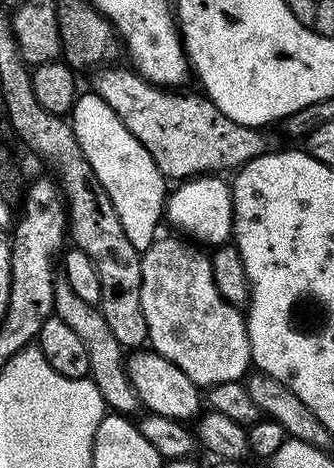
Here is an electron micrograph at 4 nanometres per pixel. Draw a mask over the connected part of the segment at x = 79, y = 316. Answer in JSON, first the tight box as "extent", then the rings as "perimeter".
{"extent":[53,276,140,416],"perimeter":[[[64,276],[59,277],[54,283],[53,317],[64,320],[68,328],[73,328],[79,334],[80,340],[84,343],[84,349],[88,351],[88,364],[90,365],[88,377],[96,384],[96,388],[100,388],[103,403],[111,411],[119,414],[134,416],[136,413],[137,415],[140,410],[140,399],[134,387],[134,381],[130,379],[130,374],[126,370],[127,351],[108,328],[108,323],[104,321],[102,311],[97,305],[76,296],[72,284]]]}

